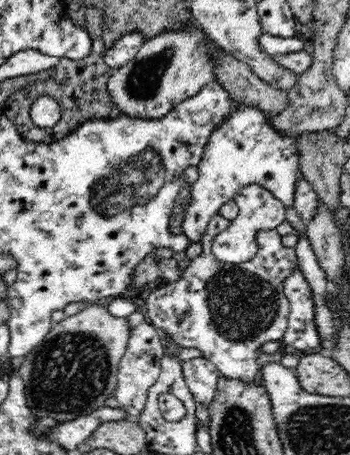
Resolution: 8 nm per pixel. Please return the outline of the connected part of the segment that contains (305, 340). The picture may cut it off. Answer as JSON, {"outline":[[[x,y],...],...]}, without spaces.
{"outline":[[[299,268],[284,282],[284,293],[289,301],[288,328],[282,339],[283,346],[293,346],[297,350],[310,352],[320,348],[320,337],[313,318],[313,295],[311,287],[303,278]]]}

